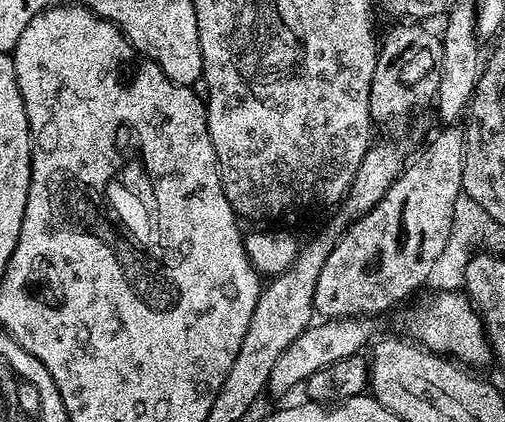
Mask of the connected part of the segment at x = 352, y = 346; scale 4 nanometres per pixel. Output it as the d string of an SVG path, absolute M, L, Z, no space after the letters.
M338 317L324 319L319 323L309 325L306 331L302 331L302 335L298 335L298 339L294 339L294 343L290 343L290 347L286 347L286 351L282 351L278 363L274 363L274 371L270 371L267 388L269 394L273 393L276 397L286 396L295 385L296 388L303 386L316 369L326 367L330 363L338 363L338 359L357 356L363 350L360 348L373 340L373 322L368 319Z

